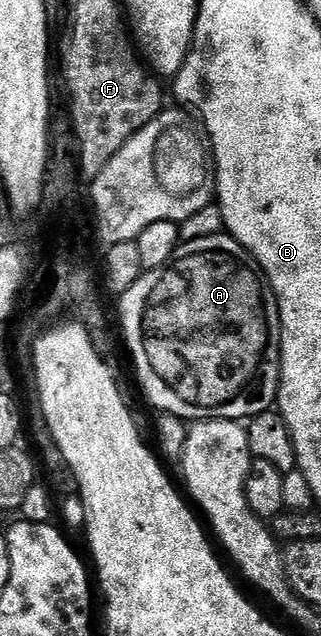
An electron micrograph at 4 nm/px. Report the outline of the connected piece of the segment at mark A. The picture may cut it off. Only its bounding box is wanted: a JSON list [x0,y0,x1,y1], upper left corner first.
[119,233,281,421]

